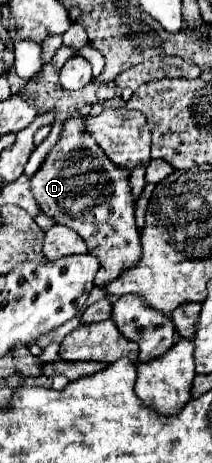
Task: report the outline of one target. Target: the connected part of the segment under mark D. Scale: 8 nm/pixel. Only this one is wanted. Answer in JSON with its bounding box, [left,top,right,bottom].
[30,116,140,286]

